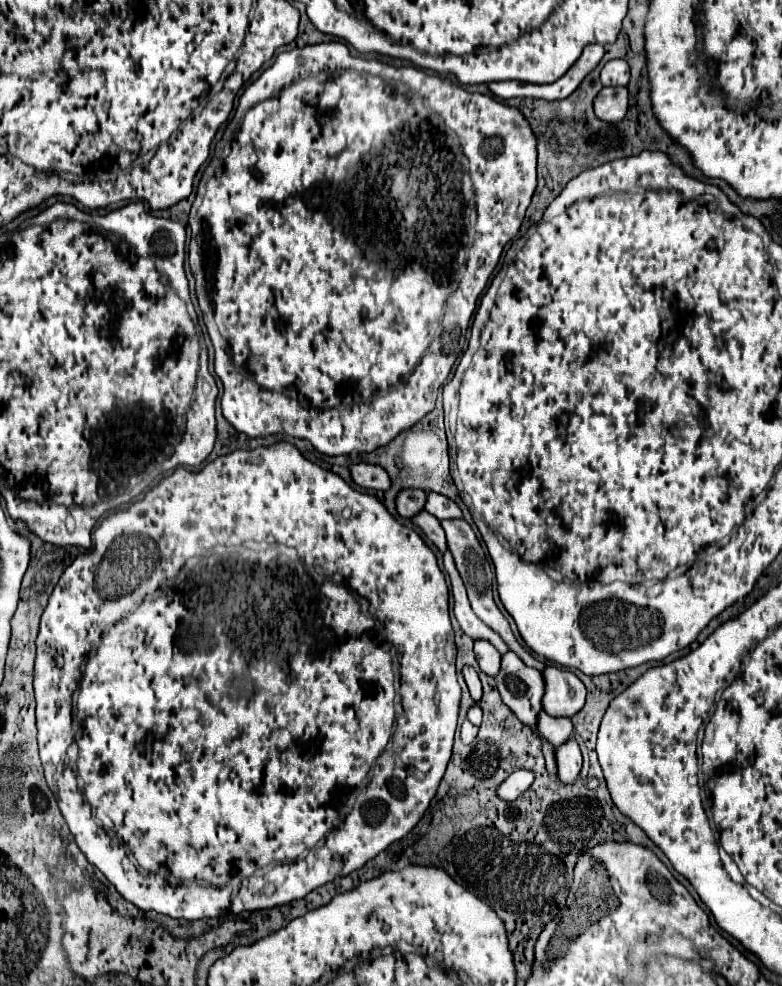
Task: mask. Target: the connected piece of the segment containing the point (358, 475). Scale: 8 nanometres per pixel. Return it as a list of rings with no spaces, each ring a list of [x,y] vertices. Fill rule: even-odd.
[[[355,464],[351,466],[353,480],[367,490],[389,490],[391,478],[389,474],[377,464]]]

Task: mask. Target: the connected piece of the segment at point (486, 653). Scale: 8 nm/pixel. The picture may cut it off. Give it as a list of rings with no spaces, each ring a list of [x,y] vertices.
[[[475,640],[475,656],[479,662],[479,668],[487,674],[487,676],[497,676],[499,672],[499,652],[495,652],[495,648],[491,644],[487,644],[487,640]]]

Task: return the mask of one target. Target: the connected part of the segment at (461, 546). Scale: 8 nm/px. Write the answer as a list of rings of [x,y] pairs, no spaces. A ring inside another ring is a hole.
[[[443,520],[441,526],[443,526],[445,534],[447,534],[449,550],[451,550],[453,558],[455,558],[457,570],[459,570],[459,574],[461,574],[465,586],[467,586],[469,602],[471,602],[471,608],[473,608],[473,612],[477,614],[477,618],[479,618],[481,622],[485,622],[491,630],[495,630],[495,632],[503,638],[503,642],[509,646],[509,650],[513,650],[513,652],[515,652],[527,666],[537,668],[537,670],[543,670],[545,664],[543,664],[541,660],[533,658],[533,656],[531,656],[531,654],[529,654],[529,652],[515,640],[515,636],[513,636],[513,632],[511,632],[511,628],[509,628],[507,618],[505,618],[505,616],[501,614],[501,610],[497,608],[497,604],[495,604],[495,600],[493,600],[493,590],[491,590],[491,586],[493,586],[493,570],[491,570],[491,562],[487,560],[487,556],[485,556],[481,544],[479,544],[475,532],[471,530],[471,526],[469,526],[465,520]]]

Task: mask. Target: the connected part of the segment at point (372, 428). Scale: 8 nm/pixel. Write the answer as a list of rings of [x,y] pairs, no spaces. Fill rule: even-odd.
[[[341,42],[307,44],[307,46],[303,46],[303,48],[295,48],[295,50],[289,50],[289,52],[281,52],[281,54],[275,58],[275,64],[273,64],[271,68],[267,68],[255,82],[251,82],[251,84],[247,86],[245,94],[241,96],[239,106],[237,106],[237,112],[235,112],[235,116],[233,116],[233,120],[231,120],[231,124],[229,124],[229,130],[227,130],[227,134],[225,134],[225,146],[223,146],[223,150],[221,150],[221,154],[219,154],[219,158],[217,158],[217,166],[215,166],[215,170],[213,170],[213,176],[207,180],[207,188],[205,188],[203,200],[201,200],[201,204],[199,204],[199,208],[197,208],[197,216],[195,216],[195,218],[189,218],[189,226],[191,226],[189,264],[191,264],[191,272],[193,272],[193,276],[195,276],[195,296],[197,296],[197,300],[199,300],[199,308],[201,308],[201,312],[203,312],[203,322],[205,322],[205,326],[207,326],[207,332],[209,332],[209,338],[211,338],[213,350],[215,350],[213,370],[215,370],[215,374],[217,374],[217,376],[221,378],[221,382],[223,382],[221,410],[223,410],[225,420],[227,420],[229,424],[233,424],[239,432],[243,432],[243,434],[247,434],[247,436],[251,436],[251,438],[255,438],[255,436],[269,436],[269,434],[289,434],[289,436],[295,436],[295,438],[305,438],[305,440],[309,440],[321,454],[329,456],[351,455],[351,452],[373,452],[373,450],[377,450],[377,448],[389,444],[399,432],[409,430],[411,426],[415,426],[425,414],[429,414],[429,412],[435,408],[437,392],[439,392],[439,388],[445,384],[445,380],[447,380],[447,376],[451,374],[451,368],[453,368],[453,364],[455,364],[455,360],[457,360],[457,354],[459,354],[459,352],[463,350],[463,346],[465,346],[465,334],[467,334],[471,316],[473,316],[473,312],[475,312],[477,298],[479,298],[479,294],[483,292],[483,288],[485,288],[489,276],[493,274],[495,266],[499,264],[499,258],[501,258],[501,252],[503,252],[505,244],[507,244],[509,240],[513,240],[513,238],[517,236],[517,232],[519,232],[519,226],[521,226],[521,222],[523,222],[523,218],[525,218],[525,210],[527,210],[527,206],[529,206],[529,202],[531,202],[531,196],[533,196],[533,192],[535,192],[535,186],[537,186],[537,170],[535,170],[535,168],[537,168],[537,140],[535,140],[535,134],[531,132],[531,126],[527,124],[525,116],[523,116],[517,108],[505,106],[505,104],[501,104],[499,100],[491,98],[489,94],[467,92],[467,90],[463,90],[461,86],[453,84],[453,82],[447,80],[447,78],[431,76],[431,74],[427,74],[424,71],[422,72],[420,68],[411,65],[395,66],[394,64],[383,62],[380,59],[359,58],[359,56],[355,58],[355,56],[349,52],[349,48],[347,48],[345,44],[341,44]],[[417,94],[423,96],[423,98],[429,98],[431,108],[433,108],[435,112],[439,112],[439,114],[443,116],[445,124],[447,124],[451,130],[455,130],[457,134],[451,132],[451,130],[443,124],[441,116],[433,114],[433,112],[425,106],[423,98],[419,98]],[[341,210],[363,210],[363,240],[361,240],[359,234],[357,234],[359,228],[357,228],[355,212],[341,212]]]

